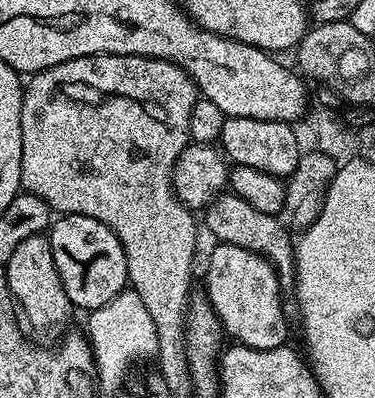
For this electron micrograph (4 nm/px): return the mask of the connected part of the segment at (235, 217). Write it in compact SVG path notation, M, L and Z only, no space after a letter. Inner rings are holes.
M232 193L218 195L208 207L204 208L204 215L204 230L206 227L214 235L214 240L239 245L251 253L265 256L266 261L276 269L282 288L289 289L294 286L295 243L291 238L291 232L281 223L278 216L259 213L259 209L247 205L247 201L243 201L243 197Z

